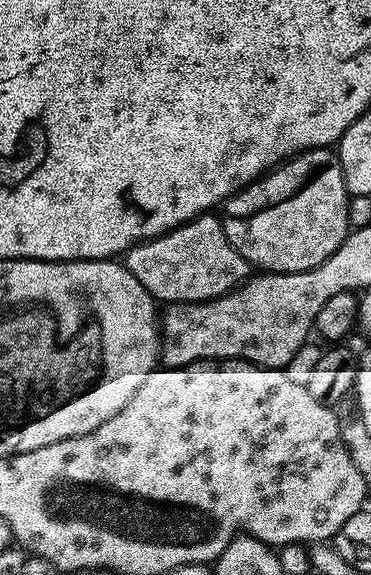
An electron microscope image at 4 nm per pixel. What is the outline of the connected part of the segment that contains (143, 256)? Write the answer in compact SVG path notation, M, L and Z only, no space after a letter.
M215 214L200 215L197 219L191 219L181 227L175 227L167 231L165 235L159 235L153 239L145 239L142 243L136 243L129 251L125 251L122 262L127 271L134 273L138 281L152 294L153 300L164 305L179 305L182 303L204 303L207 299L217 299L220 295L226 295L235 291L245 279L249 278L250 265L230 245L230 241L224 232L224 224Z

